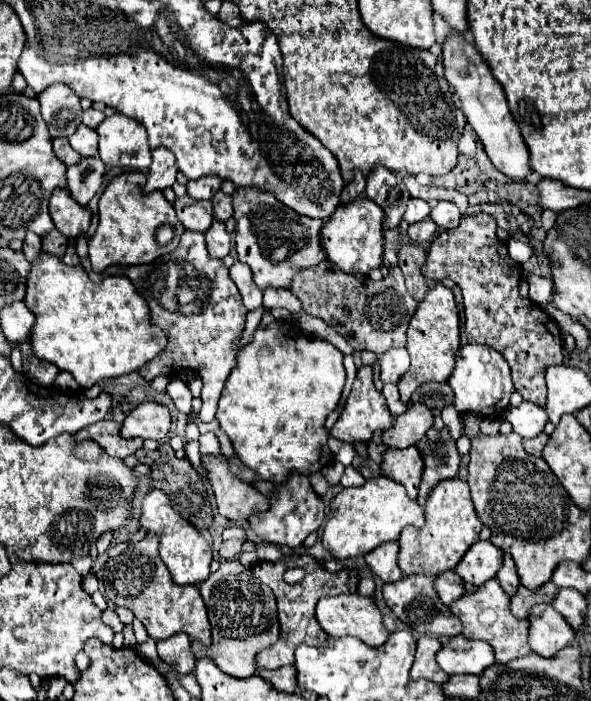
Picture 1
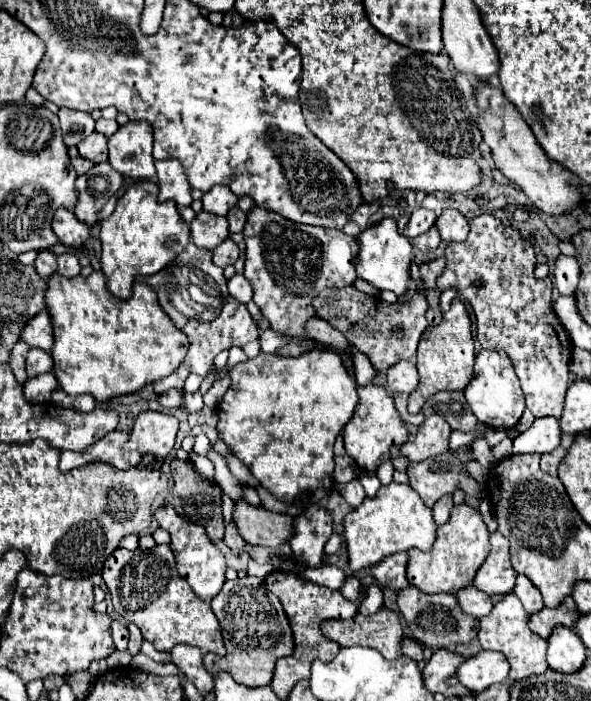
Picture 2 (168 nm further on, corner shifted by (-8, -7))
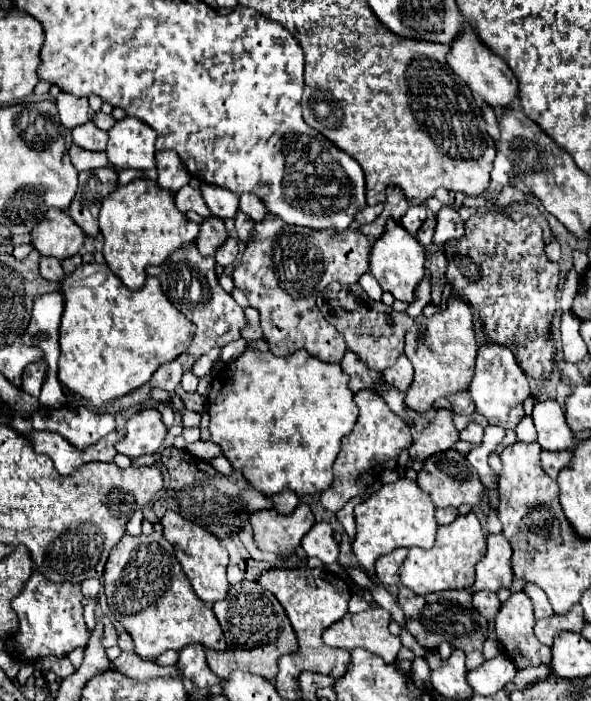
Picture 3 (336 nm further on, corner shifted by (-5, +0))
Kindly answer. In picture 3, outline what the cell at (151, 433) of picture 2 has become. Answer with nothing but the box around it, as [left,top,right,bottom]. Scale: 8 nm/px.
[116,408,168,458]

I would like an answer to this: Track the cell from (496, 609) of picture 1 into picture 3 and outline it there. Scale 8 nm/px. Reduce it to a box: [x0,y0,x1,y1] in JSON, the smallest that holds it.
[496,592,552,668]

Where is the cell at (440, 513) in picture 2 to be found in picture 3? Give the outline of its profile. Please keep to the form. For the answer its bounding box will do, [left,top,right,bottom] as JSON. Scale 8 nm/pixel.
[436,508,458,526]

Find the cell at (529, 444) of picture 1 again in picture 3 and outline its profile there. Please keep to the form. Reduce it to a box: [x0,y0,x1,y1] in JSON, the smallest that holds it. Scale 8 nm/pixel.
[542,452,572,480]

